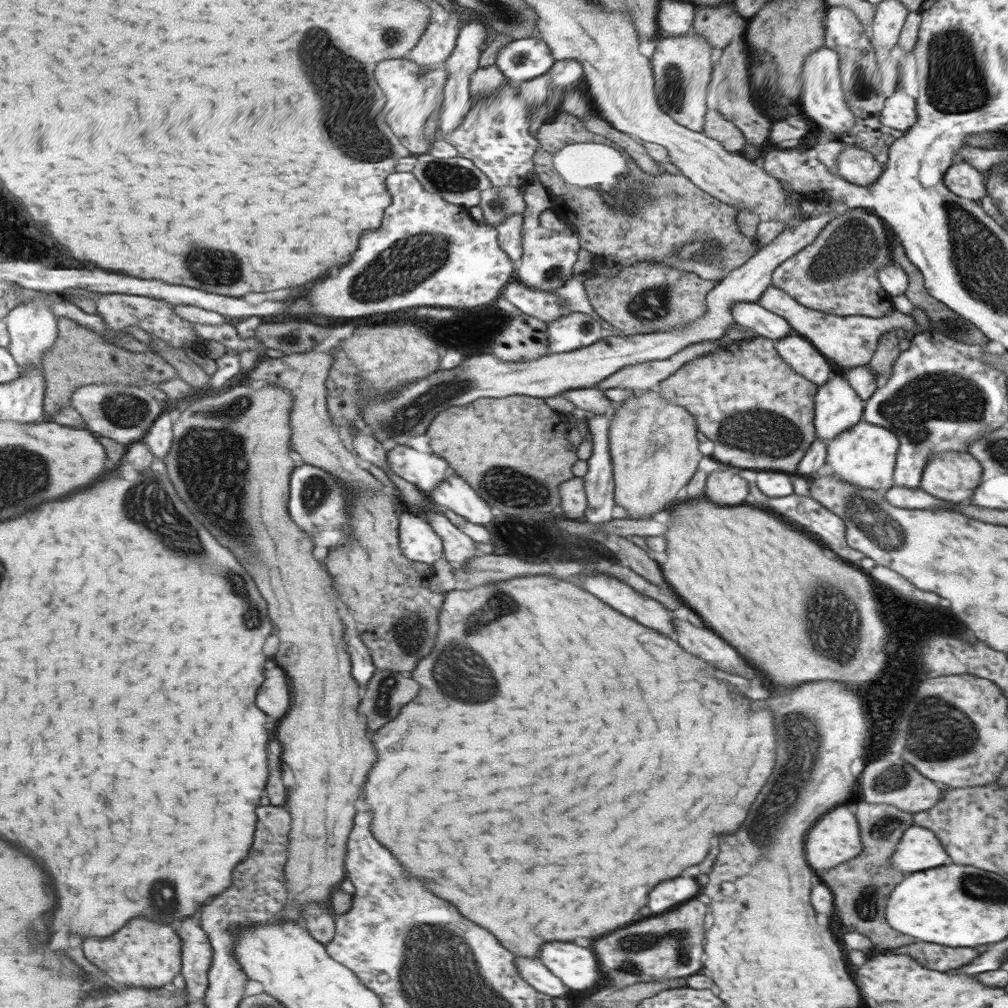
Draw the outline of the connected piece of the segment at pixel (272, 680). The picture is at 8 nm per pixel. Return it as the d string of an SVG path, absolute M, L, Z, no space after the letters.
M269 668L269 674L265 674L265 678L267 682L265 686L261 686L257 706L261 706L261 710L265 710L269 716L275 716L275 723L287 715L291 708L292 688L283 668Z

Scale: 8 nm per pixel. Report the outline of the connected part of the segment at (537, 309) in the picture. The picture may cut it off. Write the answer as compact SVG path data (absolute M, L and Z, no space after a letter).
M517 281L509 282L503 296L523 314L542 320L545 324L572 313L571 310L561 307L563 299L558 298L556 294L526 288Z

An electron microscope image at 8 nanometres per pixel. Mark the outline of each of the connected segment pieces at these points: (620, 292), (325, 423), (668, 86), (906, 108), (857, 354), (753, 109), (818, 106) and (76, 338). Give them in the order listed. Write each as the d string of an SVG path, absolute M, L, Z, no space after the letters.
M635 262L620 268L614 276L609 276L599 284L597 276L581 281L586 301L601 319L623 335L666 332L675 326L697 320L707 311L707 295L718 280L703 280L691 272L684 272L675 266L655 262Z
M311 350L304 353L284 355L280 358L268 357L250 371L249 378L255 380L256 384L269 384L285 387L285 389L289 390L294 395L295 404L293 404L292 410L292 429L294 435L291 438L292 449L301 456L304 463L321 467L323 470L328 470L329 473L335 475L337 480L341 481L345 487L349 487L349 489L351 489L351 504L349 504L348 514L349 519L351 519L351 525L353 525L353 534L351 534L352 544L340 547L339 549L333 549L329 552L329 558L325 558L325 566L328 568L329 572L331 572L333 578L335 578L336 584L334 585L337 586L337 590L341 592L341 598L344 599L341 601L345 602L344 607L347 609L348 620L359 630L359 634L361 635L363 641L370 648L372 664L375 666L375 669L398 671L399 673L409 675L412 670L416 669L416 662L425 658L427 654L432 652L432 648L436 642L437 633L439 632L439 610L444 602L444 594L441 593L441 590L433 590L433 582L431 582L430 579L434 578L433 575L437 574L437 570L434 570L432 565L415 562L405 556L403 552L400 551L400 548L397 548L397 518L395 518L395 510L391 510L391 508L393 508L393 504L395 504L395 498L393 498L393 496L385 496L385 494L383 494L383 485L379 484L373 475L363 472L361 468L357 468L357 454L355 450L349 447L349 444L345 442L340 426L331 422L332 416L329 415L329 410L327 410L328 386L325 385L325 379L329 378L330 369L332 368L334 362L335 358L333 358L331 350L325 350L324 352Z
M690 31L679 36L667 36L658 39L657 46L651 56L651 68L656 76L658 102L662 109L672 116L681 126L693 132L702 132L703 116L705 116L705 86L711 72L709 62L709 45L701 34Z
M898 79L895 90L884 100L884 107L879 113L879 122L887 128L905 132L917 122L914 109L914 99L908 96Z
M769 285L761 294L757 304L769 312L784 318L796 335L806 339L815 346L821 356L832 360L840 368L846 370L850 367L866 365L871 359L878 344L879 338L886 333L894 333L895 330L903 330L909 334L917 335L918 325L912 315L901 314L895 309L887 316L881 318L869 318L859 315L835 315L825 312L809 310L796 302L791 296L784 294L775 286Z
M739 38L719 50L717 63L714 66L713 82L721 82L719 92L723 94L723 100L717 100L716 111L741 131L747 144L759 146L768 139L772 122L767 120L754 104L753 94L747 81L746 47L745 41Z
M821 46L819 50L807 54L803 61L798 99L802 114L807 116L813 129L833 132L839 139L847 138L849 128L853 126L853 113L849 110L848 103L843 100L844 92L841 92L842 84L839 84L840 64L837 64L836 51Z
M67 317L59 318L58 339L48 354L45 354L43 368L48 383L44 409L50 417L72 405L72 396L81 386L108 383L134 386L140 383L149 388L160 382L169 382L179 374L175 366L158 359L151 351L133 352L123 349Z

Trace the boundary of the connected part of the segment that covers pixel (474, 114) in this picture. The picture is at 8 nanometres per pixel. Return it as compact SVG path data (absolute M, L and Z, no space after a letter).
M505 84L489 97L474 102L459 127L441 136L455 148L458 156L471 160L492 186L523 185L525 188L529 186L529 174L534 171L532 156L537 150L537 139L529 134L530 121L516 87Z

